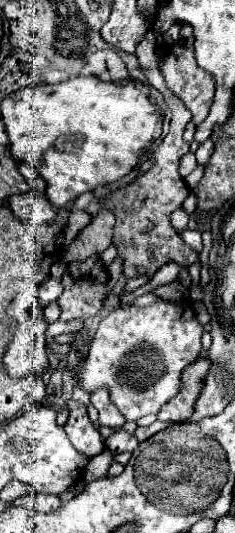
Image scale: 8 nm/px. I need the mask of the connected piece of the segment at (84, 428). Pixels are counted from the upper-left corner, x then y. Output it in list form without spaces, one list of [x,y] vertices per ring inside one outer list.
[[[70,398],[66,402],[66,408],[68,408],[68,422],[66,422],[64,430],[70,438],[70,442],[74,444],[74,448],[88,456],[100,454],[104,450],[104,440],[102,440],[98,428],[88,418],[86,406],[82,402],[76,402]]]

